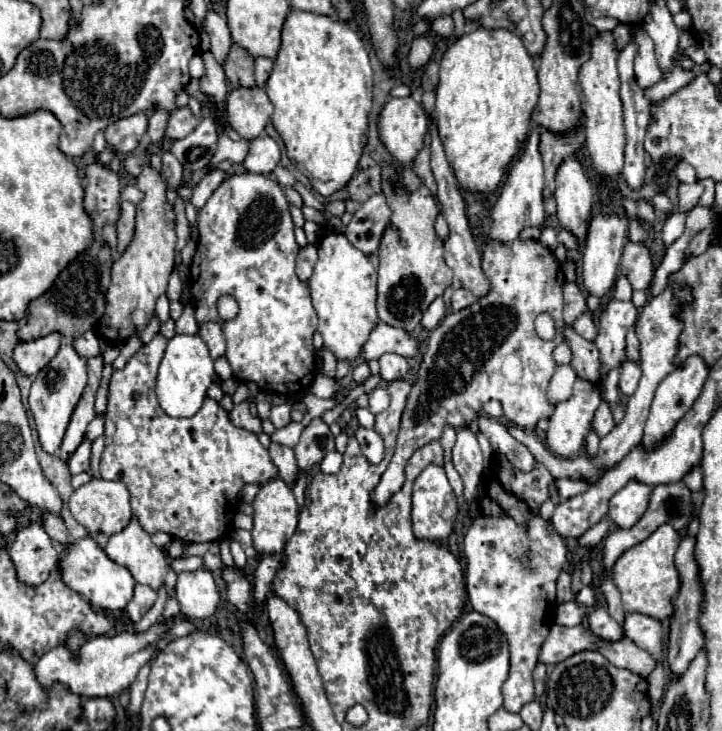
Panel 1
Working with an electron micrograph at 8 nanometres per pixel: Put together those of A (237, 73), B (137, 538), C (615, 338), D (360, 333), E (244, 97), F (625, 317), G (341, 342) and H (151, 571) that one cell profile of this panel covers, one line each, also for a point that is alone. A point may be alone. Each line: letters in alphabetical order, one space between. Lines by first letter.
A
B H
C F
D G
E

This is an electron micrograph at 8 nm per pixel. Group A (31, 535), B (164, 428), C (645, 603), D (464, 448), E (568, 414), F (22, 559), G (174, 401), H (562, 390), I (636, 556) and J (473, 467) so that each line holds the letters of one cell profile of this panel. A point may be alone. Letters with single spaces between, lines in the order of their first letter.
A F
B
C I
D J
E
G
H

